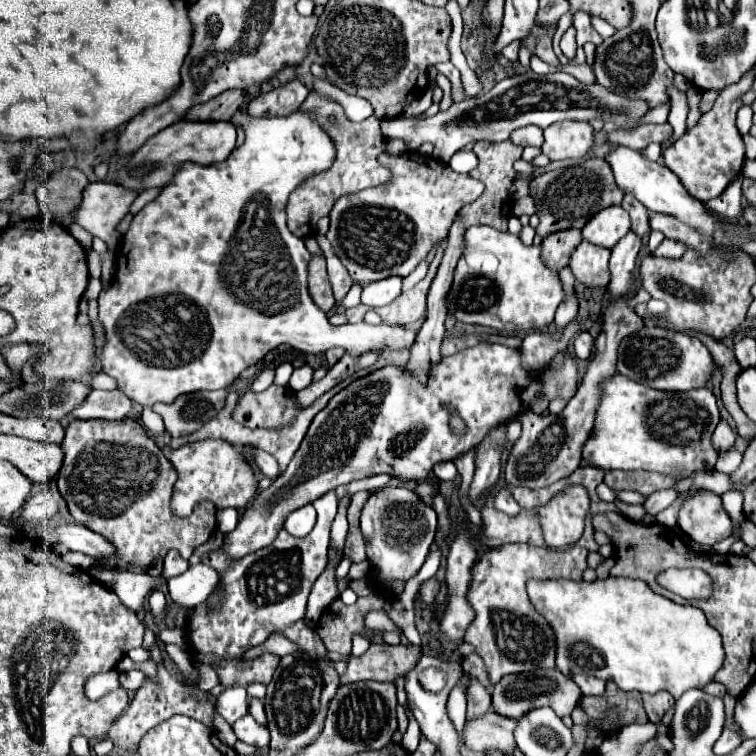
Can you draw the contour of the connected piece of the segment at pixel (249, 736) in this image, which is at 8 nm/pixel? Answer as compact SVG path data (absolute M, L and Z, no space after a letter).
M246 713L244 717L240 717L234 725L232 725L236 737L248 745L254 745L254 747L266 747L270 743L270 733L266 727L258 725L254 721L254 717L250 713Z

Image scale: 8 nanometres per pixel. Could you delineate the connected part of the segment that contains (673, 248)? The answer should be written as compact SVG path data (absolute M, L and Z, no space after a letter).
M664 239L658 249L654 251L654 255L660 255L660 257L682 257L686 251L684 245L678 245L678 241L668 241Z

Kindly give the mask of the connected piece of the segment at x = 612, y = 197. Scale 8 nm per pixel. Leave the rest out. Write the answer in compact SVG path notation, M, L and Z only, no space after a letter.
M586 159L584 163L570 165L566 169L556 169L542 173L532 179L530 183L530 195L538 207L536 215L540 217L540 225L536 227L536 233L540 237L546 237L556 231L564 231L570 227L582 229L590 217L594 217L598 211L620 205L624 193L614 183L614 175L610 173L610 165L604 159Z

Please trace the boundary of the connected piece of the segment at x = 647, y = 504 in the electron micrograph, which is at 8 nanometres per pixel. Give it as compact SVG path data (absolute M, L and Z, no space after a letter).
M662 489L662 491L654 491L652 495L646 497L644 501L644 509L648 515L656 515L660 511L664 511L674 499L678 497L678 493L674 489Z

